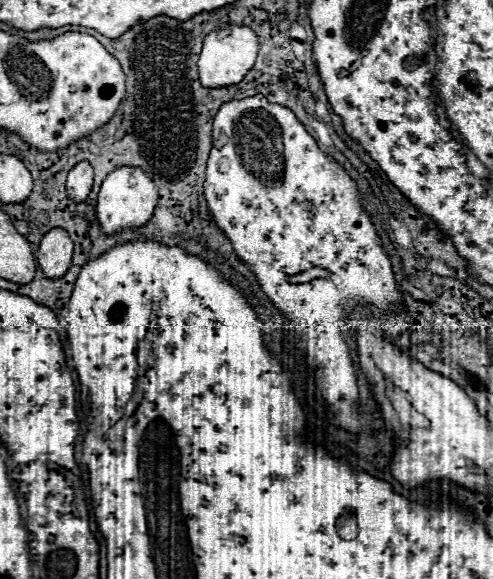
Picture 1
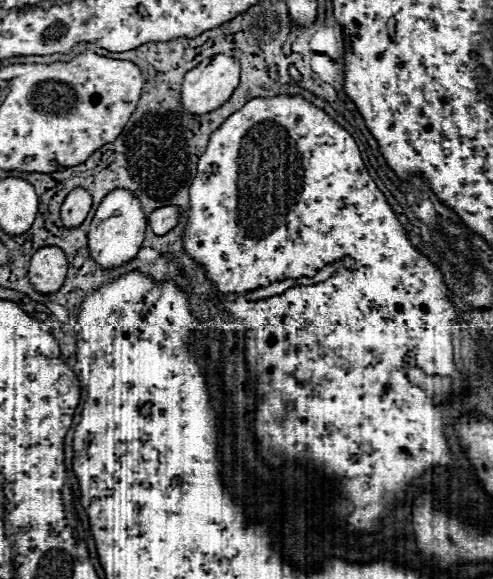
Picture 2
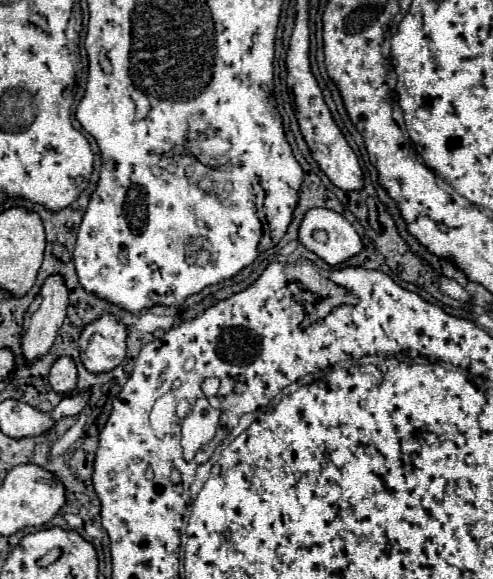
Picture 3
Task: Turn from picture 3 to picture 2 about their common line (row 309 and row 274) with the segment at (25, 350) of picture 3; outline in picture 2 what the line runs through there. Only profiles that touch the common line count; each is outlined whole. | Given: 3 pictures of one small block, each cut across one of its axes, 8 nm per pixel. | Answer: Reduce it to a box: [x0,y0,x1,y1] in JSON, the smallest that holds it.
[28,246,68,294]

